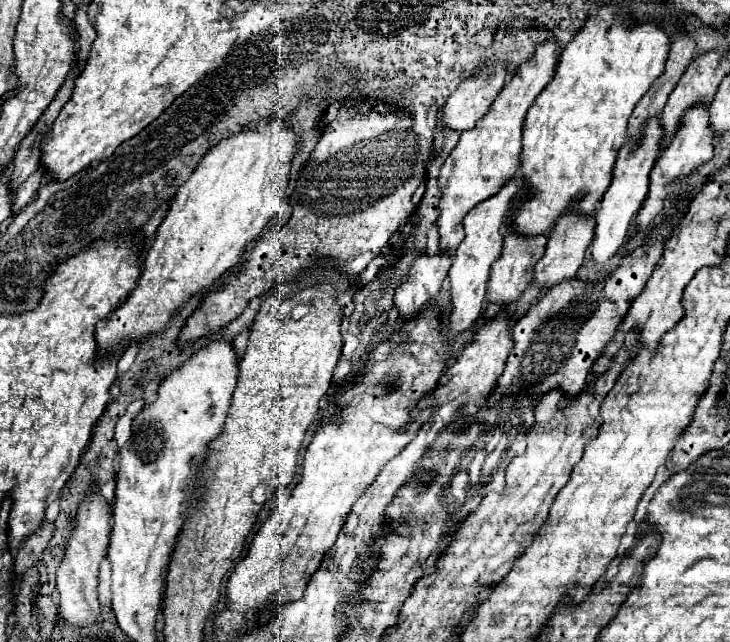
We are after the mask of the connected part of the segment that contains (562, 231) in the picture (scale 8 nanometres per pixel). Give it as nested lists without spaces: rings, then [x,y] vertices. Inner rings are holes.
[[[570,209],[566,213],[566,217],[562,217],[554,225],[552,233],[548,235],[546,253],[534,267],[534,283],[538,283],[542,289],[550,289],[550,287],[554,287],[566,279],[576,277],[580,265],[584,263],[584,257],[586,257],[590,243],[592,243],[592,215],[580,217],[576,213],[576,209]]]

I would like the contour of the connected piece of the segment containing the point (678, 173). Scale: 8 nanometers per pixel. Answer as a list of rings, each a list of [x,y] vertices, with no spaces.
[[[696,105],[696,109],[688,109],[688,113],[684,113],[684,121],[680,121],[680,129],[676,129],[676,137],[672,137],[668,149],[664,149],[658,157],[658,161],[654,163],[654,169],[650,173],[650,191],[648,197],[642,205],[642,209],[638,211],[634,223],[638,229],[648,229],[648,225],[652,223],[652,219],[662,211],[664,207],[664,199],[666,199],[666,187],[672,183],[680,183],[684,177],[690,175],[692,169],[700,167],[704,161],[712,159],[714,155],[714,133],[712,127],[708,125],[708,109],[704,109],[704,105]]]

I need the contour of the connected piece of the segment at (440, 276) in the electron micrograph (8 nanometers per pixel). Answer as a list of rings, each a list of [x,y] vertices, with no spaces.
[[[418,253],[414,263],[408,269],[408,279],[402,281],[396,289],[394,303],[400,309],[400,315],[410,319],[418,309],[426,309],[440,293],[442,283],[448,275],[452,259],[448,253]]]

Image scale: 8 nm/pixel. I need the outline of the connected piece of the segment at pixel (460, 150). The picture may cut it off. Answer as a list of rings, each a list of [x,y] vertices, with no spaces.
[[[544,41],[544,45],[536,47],[532,59],[524,61],[520,69],[510,77],[504,85],[498,99],[492,103],[490,111],[476,121],[476,125],[462,133],[456,149],[448,155],[438,185],[442,191],[440,197],[440,217],[438,217],[438,231],[440,231],[440,249],[454,255],[456,247],[464,239],[462,219],[464,215],[478,205],[480,201],[498,193],[498,189],[516,175],[520,167],[520,141],[522,141],[522,127],[528,107],[534,103],[536,95],[552,81],[554,71],[558,65],[558,47],[556,41]]]

